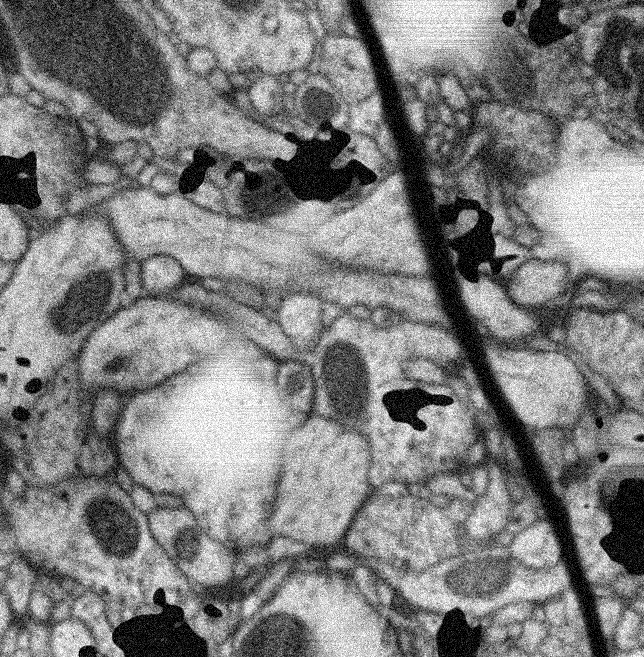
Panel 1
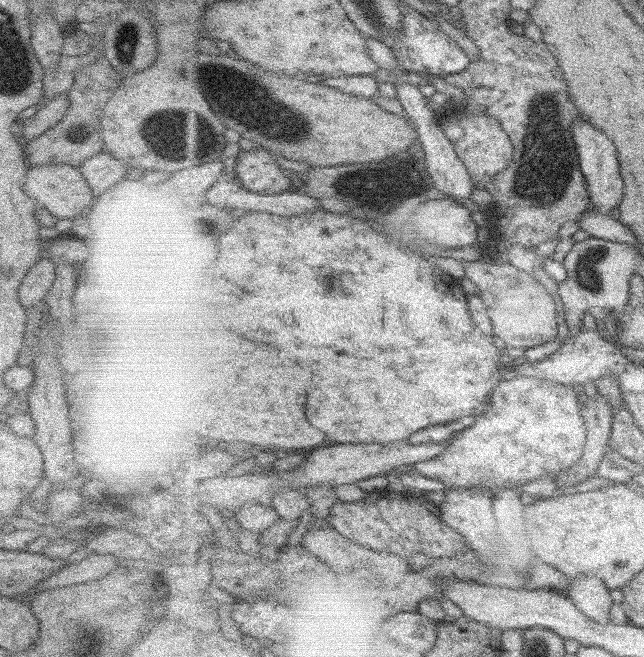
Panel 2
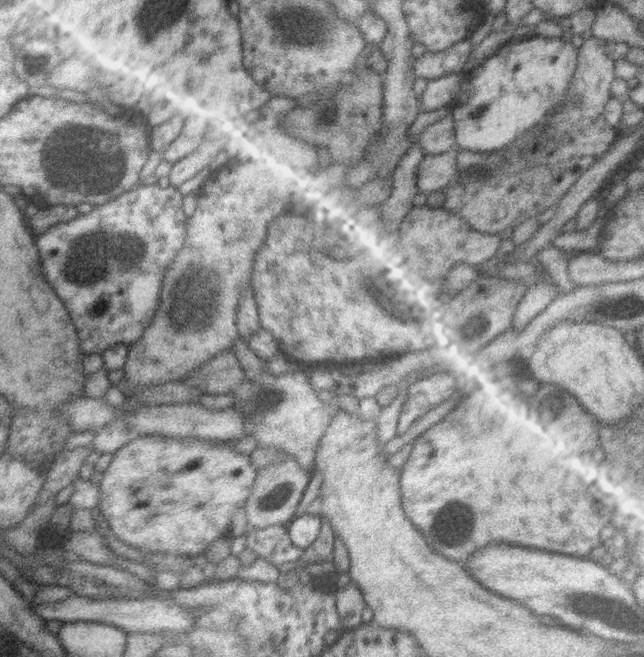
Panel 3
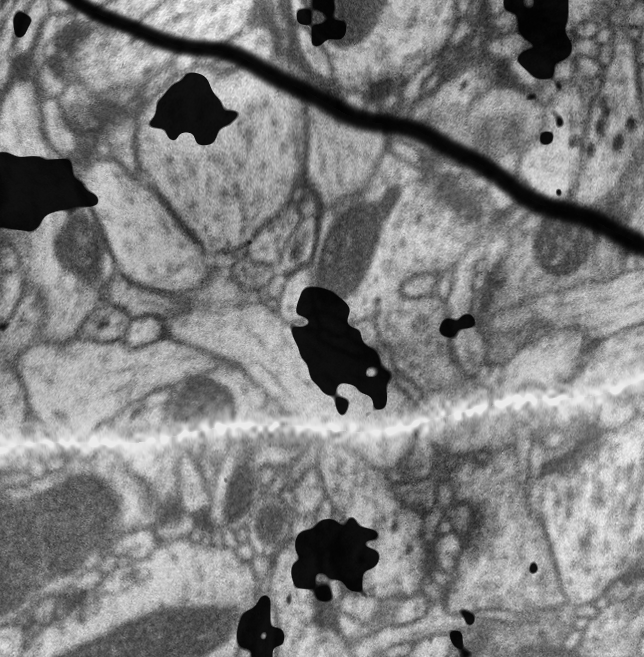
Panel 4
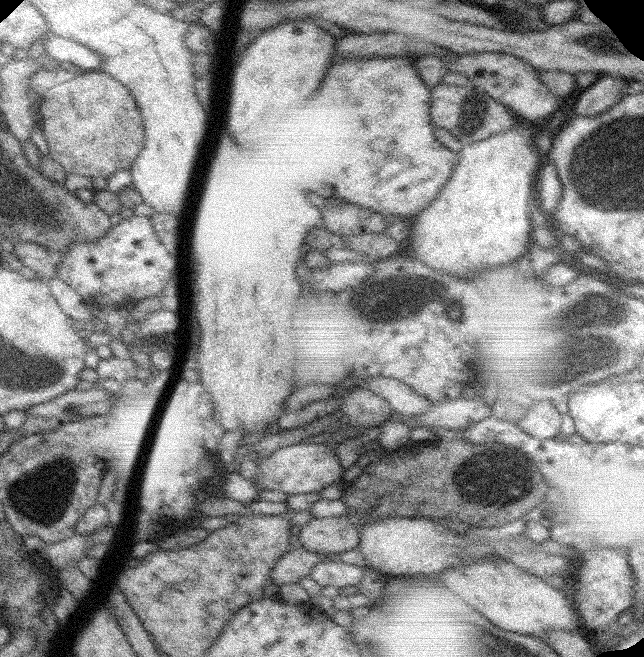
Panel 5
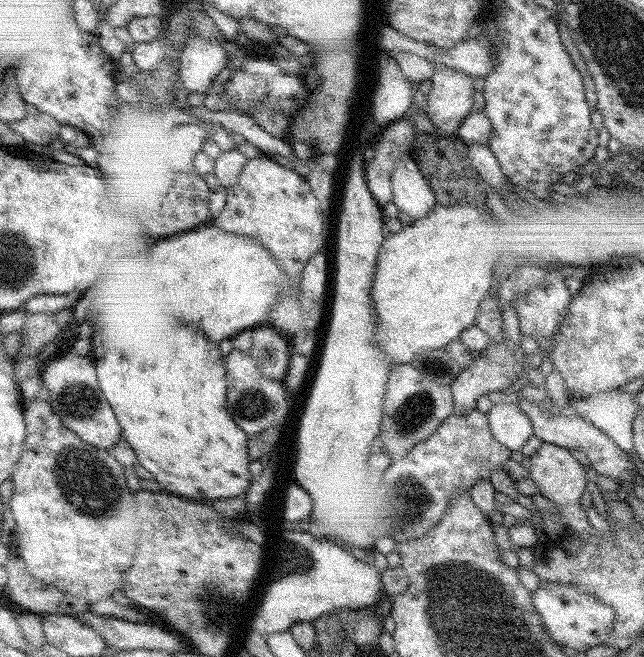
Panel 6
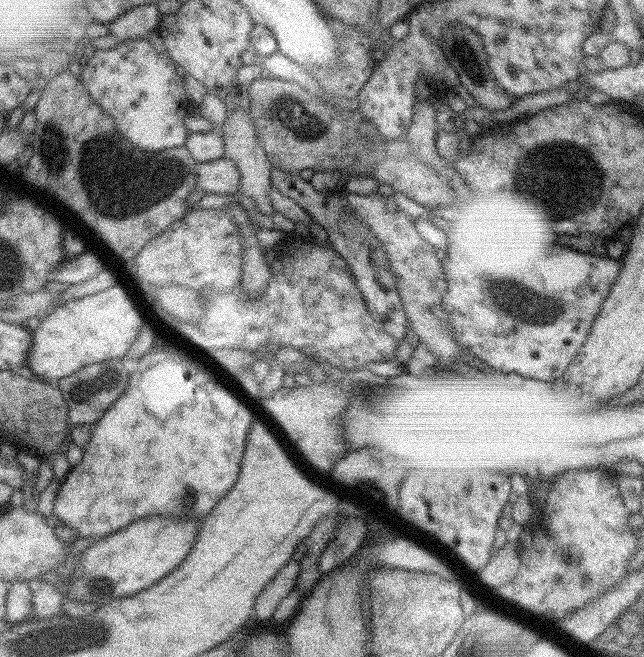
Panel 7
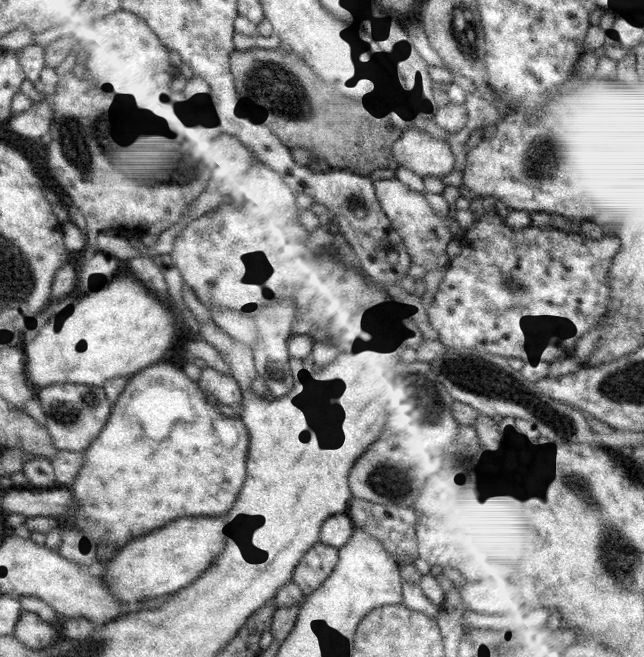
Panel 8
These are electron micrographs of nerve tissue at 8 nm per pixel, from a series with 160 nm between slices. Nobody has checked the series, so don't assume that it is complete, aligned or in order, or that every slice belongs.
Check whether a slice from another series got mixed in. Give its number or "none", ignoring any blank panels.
2

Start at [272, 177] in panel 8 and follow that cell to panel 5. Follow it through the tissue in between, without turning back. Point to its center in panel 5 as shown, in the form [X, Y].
[405, 402]

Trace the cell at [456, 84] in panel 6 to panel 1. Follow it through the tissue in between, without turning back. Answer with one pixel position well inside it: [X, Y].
[535, 281]

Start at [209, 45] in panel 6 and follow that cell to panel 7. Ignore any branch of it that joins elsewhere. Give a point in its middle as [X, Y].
[140, 87]

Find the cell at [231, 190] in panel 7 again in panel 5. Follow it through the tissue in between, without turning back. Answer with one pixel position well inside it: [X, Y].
[458, 414]

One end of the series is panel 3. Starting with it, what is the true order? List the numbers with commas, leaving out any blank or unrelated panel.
3, 7, 8, 5, 4, 1, 6

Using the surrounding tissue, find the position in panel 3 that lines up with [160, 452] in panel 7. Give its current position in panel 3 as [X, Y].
[490, 473]

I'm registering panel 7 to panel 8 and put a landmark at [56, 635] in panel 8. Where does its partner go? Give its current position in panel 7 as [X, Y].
[56, 618]

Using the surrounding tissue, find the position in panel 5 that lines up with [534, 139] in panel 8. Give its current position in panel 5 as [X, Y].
[245, 601]

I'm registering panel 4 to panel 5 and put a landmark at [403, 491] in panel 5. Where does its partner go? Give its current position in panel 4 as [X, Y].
[517, 320]

